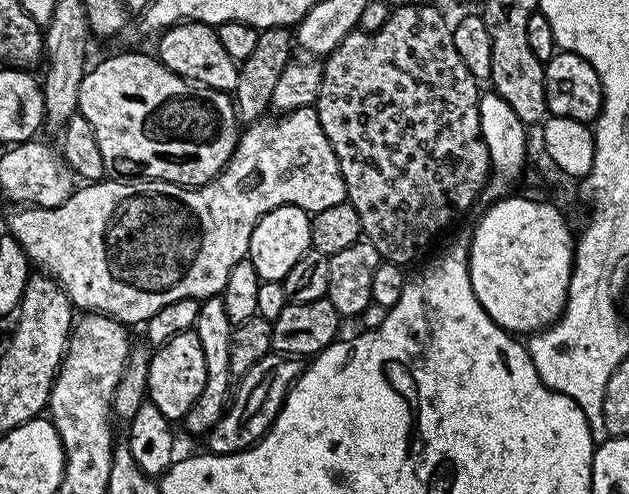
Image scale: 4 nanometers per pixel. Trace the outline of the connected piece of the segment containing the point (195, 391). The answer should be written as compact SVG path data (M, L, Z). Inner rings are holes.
M193 331L181 333L168 343L157 346L150 354L148 367L148 394L149 404L155 405L171 423L181 422L188 411L200 399L200 391L204 391L206 382L206 364L204 363L204 347Z

